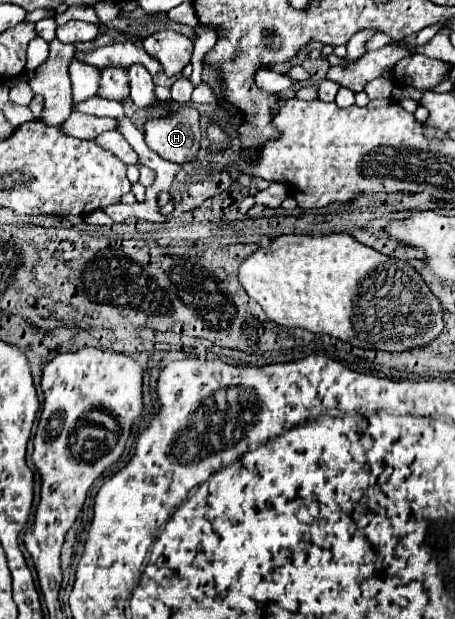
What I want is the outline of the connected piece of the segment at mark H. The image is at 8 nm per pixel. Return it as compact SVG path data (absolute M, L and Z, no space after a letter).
M185 107L171 117L159 117L145 123L145 143L159 157L173 163L195 161L199 151L199 113Z

